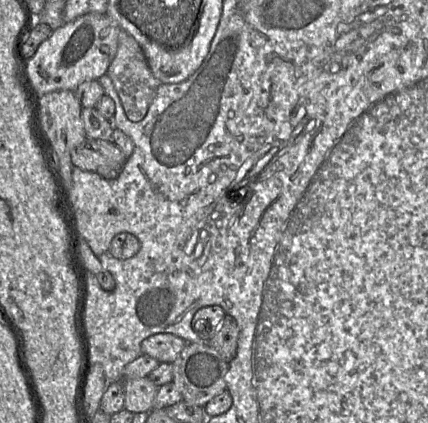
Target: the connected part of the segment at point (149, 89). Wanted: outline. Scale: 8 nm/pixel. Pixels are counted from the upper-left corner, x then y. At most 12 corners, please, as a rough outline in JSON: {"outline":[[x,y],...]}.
{"outline":[[125,30],[107,70],[127,118],[141,121],[162,83]]}

